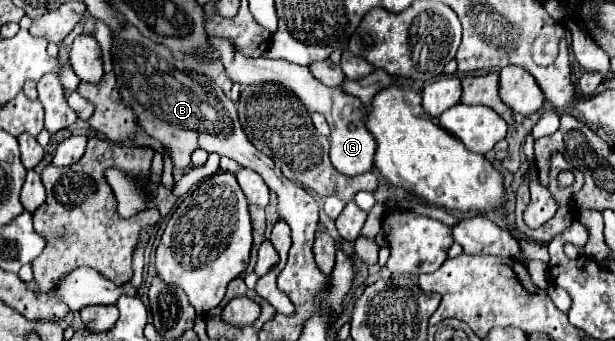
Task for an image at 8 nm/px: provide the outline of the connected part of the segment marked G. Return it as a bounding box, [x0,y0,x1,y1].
[210,37,376,175]

